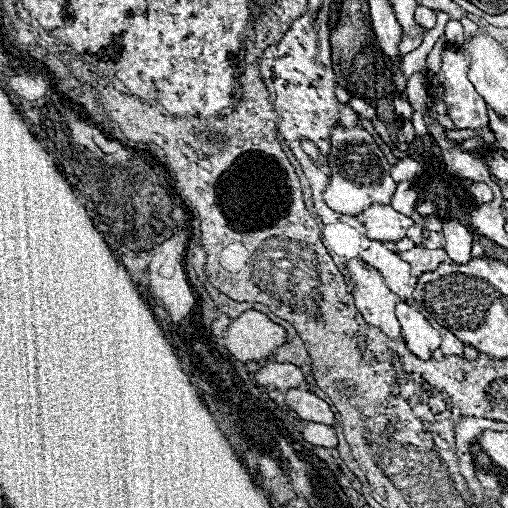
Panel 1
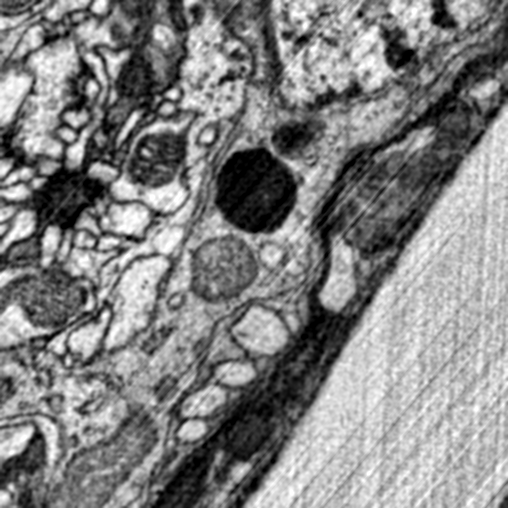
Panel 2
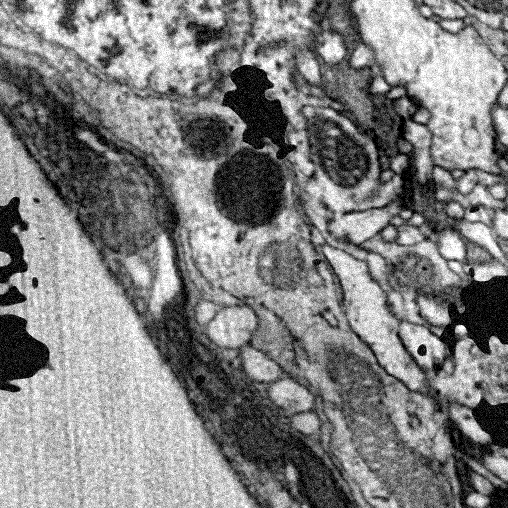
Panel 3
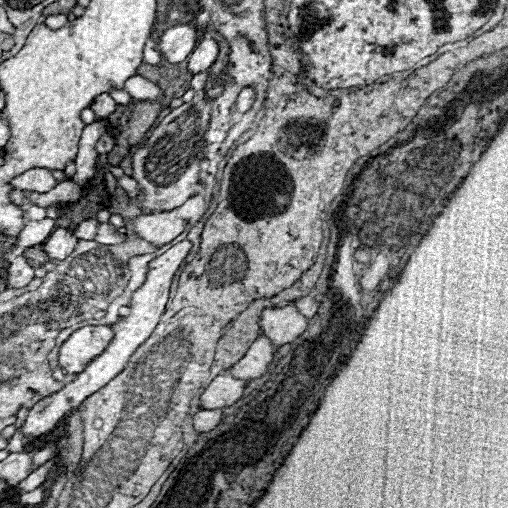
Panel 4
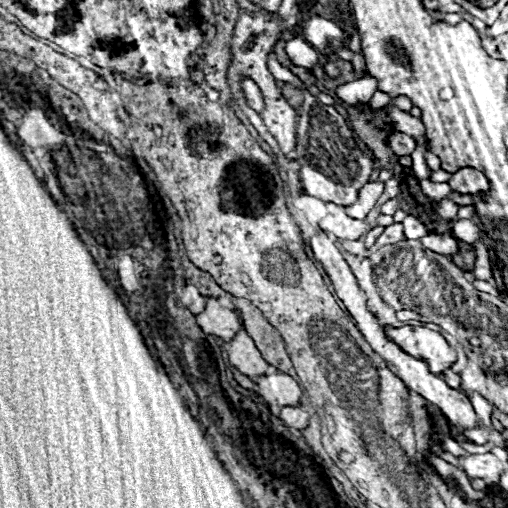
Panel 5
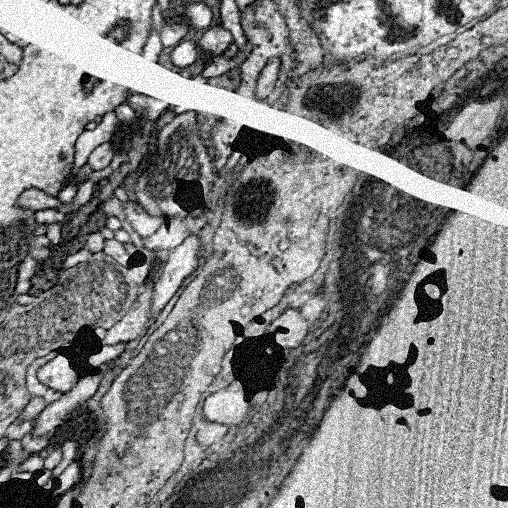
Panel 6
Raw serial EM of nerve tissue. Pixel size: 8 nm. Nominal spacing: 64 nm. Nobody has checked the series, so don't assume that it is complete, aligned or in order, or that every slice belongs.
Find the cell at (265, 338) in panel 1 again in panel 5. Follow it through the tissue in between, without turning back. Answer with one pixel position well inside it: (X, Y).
(215, 321)

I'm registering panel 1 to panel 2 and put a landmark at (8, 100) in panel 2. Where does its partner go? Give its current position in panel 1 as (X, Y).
(499, 100)

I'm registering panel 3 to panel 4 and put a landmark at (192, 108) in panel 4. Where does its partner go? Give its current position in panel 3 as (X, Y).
(315, 108)

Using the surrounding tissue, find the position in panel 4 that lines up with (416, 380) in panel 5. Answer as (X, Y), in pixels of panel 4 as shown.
(91, 380)

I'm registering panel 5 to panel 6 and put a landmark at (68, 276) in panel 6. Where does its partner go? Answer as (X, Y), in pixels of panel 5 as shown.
(431, 257)

